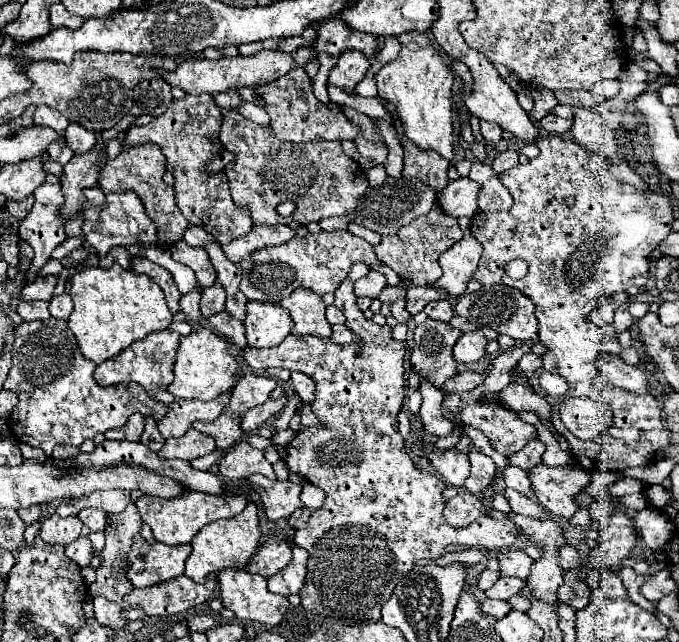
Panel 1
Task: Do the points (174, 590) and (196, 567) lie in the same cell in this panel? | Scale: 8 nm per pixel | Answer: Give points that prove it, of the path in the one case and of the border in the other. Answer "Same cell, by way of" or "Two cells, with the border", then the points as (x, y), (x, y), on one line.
Two cells, with the border (184, 573), (188, 578), (200, 584), (205, 583), (211, 573), (217, 573)

